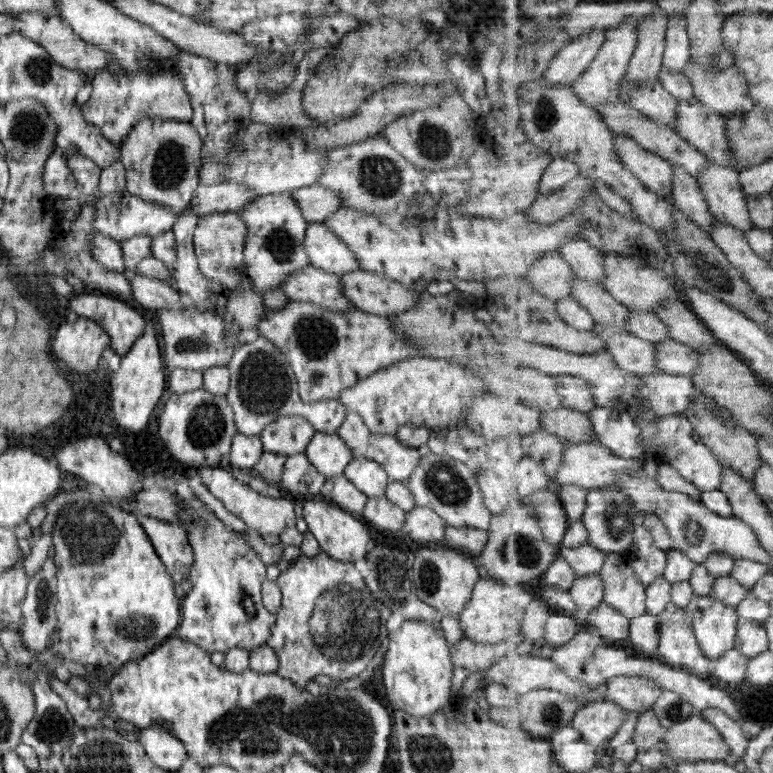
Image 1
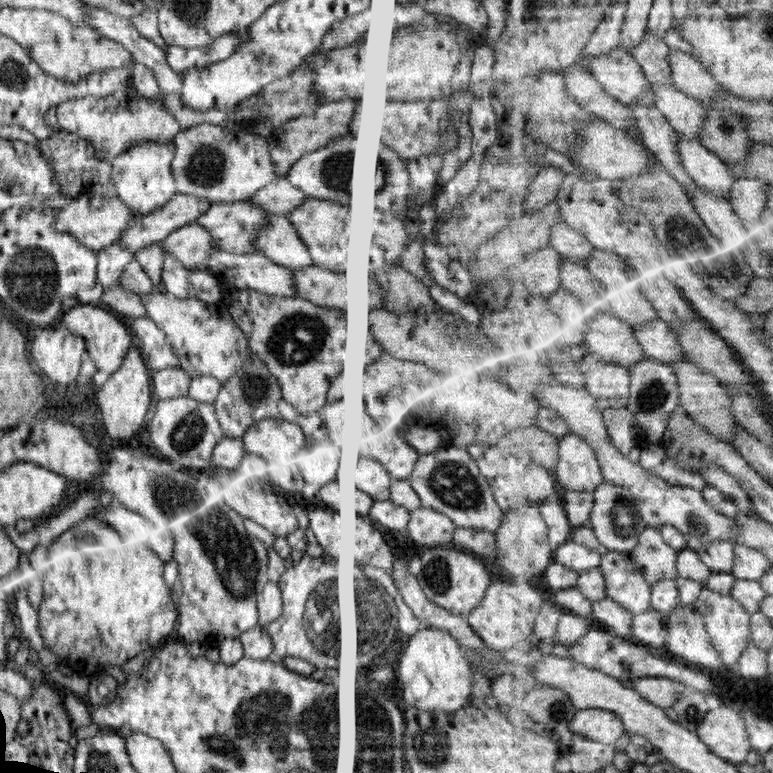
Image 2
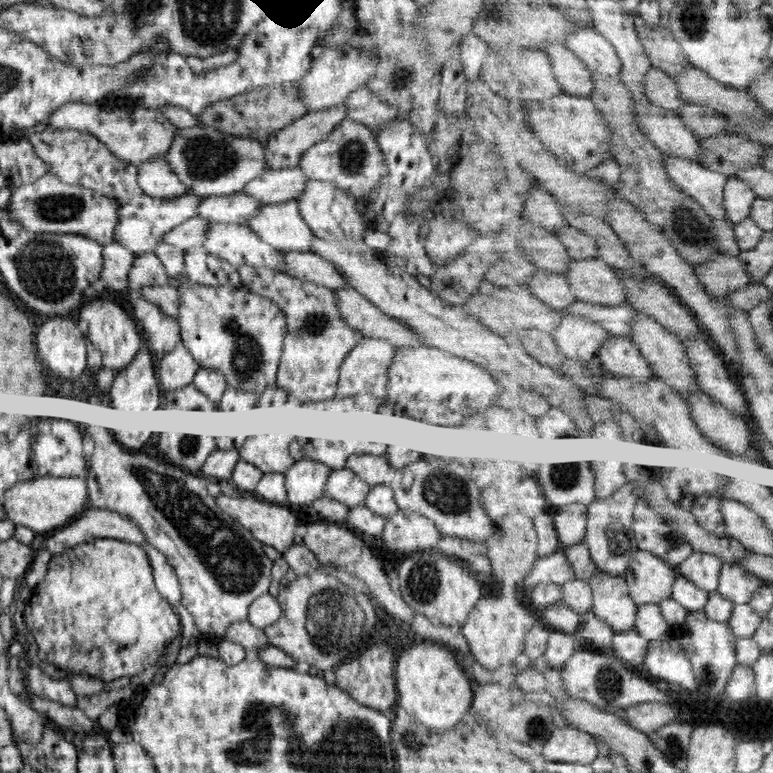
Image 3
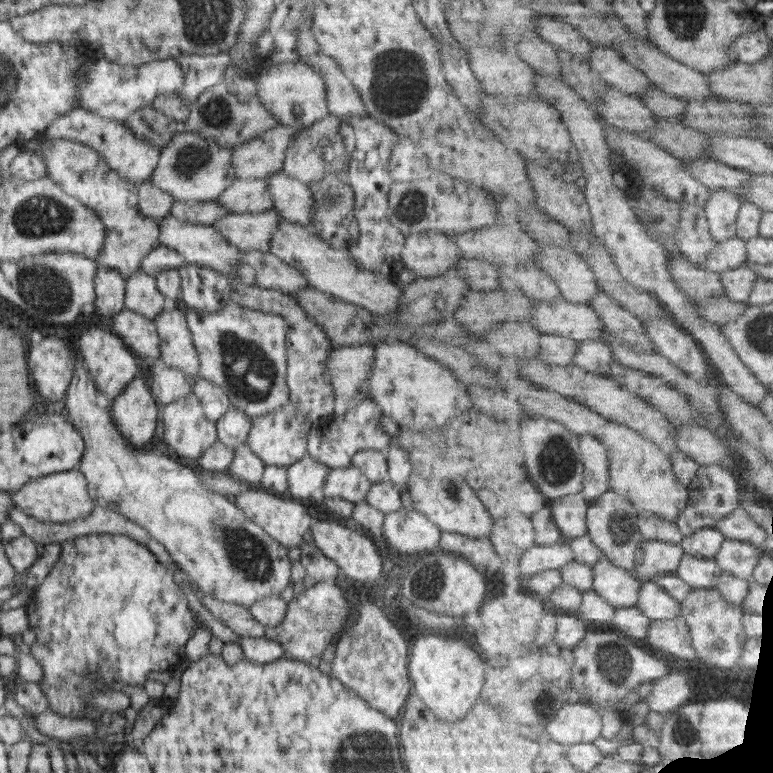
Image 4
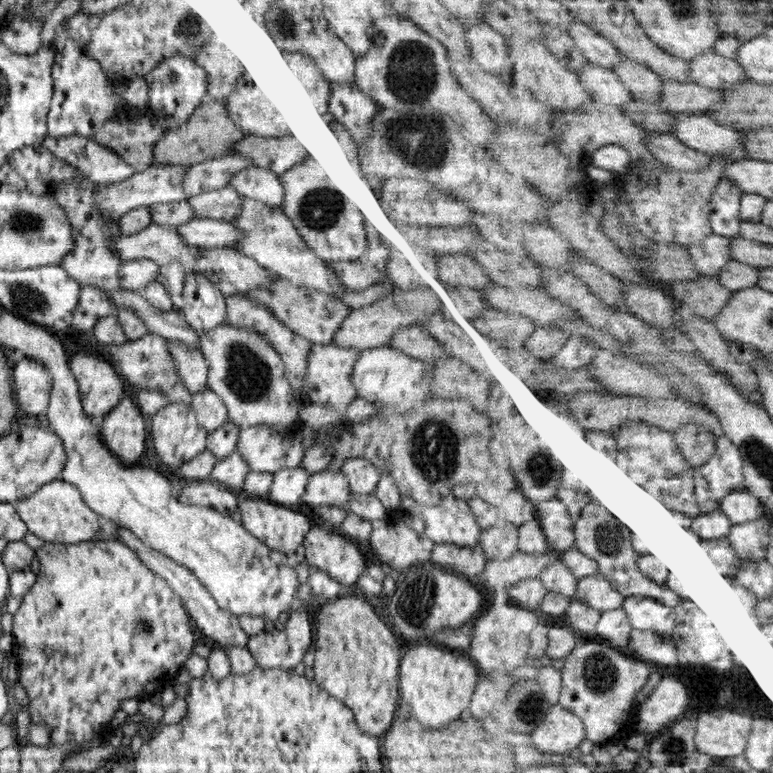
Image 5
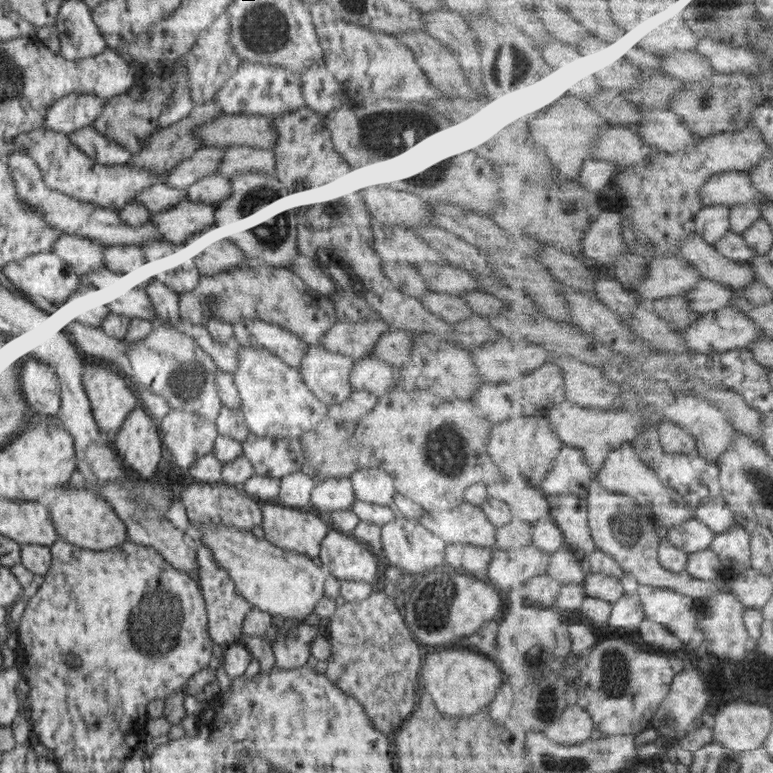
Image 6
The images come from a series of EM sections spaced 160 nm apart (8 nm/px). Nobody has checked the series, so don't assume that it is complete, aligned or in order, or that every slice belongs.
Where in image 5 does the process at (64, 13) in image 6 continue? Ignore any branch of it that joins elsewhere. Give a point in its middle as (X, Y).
(84, 98)

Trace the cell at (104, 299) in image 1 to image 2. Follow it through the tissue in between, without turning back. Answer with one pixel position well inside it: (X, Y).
(107, 339)

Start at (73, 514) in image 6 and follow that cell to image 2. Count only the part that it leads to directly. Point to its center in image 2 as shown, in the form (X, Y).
(25, 491)

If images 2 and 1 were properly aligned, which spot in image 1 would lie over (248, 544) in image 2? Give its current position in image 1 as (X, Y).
(250, 546)

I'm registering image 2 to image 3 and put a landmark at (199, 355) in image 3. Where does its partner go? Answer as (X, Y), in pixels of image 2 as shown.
(185, 370)

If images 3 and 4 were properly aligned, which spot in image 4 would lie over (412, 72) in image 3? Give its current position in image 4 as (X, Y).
(408, 83)

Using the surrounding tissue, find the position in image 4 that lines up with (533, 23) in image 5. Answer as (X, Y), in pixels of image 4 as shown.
(524, 30)

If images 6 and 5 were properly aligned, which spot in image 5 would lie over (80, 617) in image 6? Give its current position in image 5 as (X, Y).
(68, 616)

